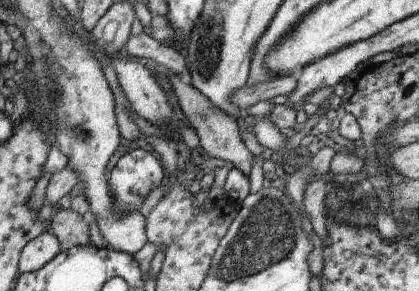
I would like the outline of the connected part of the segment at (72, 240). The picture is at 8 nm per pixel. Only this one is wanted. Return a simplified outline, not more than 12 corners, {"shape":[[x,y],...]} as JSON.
{"shape":[[56,209],[49,219],[60,251],[89,241],[87,218]]}

